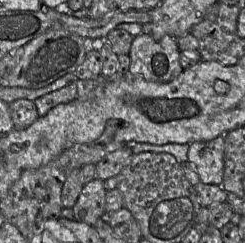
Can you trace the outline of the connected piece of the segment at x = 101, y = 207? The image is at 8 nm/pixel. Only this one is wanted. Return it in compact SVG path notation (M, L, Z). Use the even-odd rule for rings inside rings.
M98 178L84 184L72 208L74 220L94 226L97 220L106 214L106 192L104 181Z

